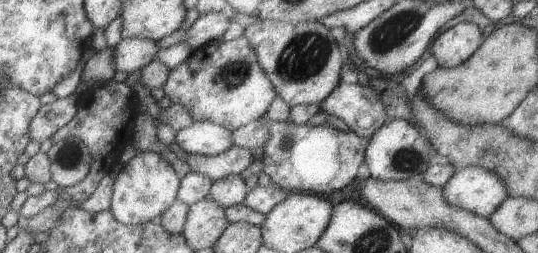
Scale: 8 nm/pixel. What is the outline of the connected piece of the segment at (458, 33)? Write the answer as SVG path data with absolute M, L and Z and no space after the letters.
M463 21L433 40L433 55L438 66L450 69L468 58L482 45L483 33L476 23Z

